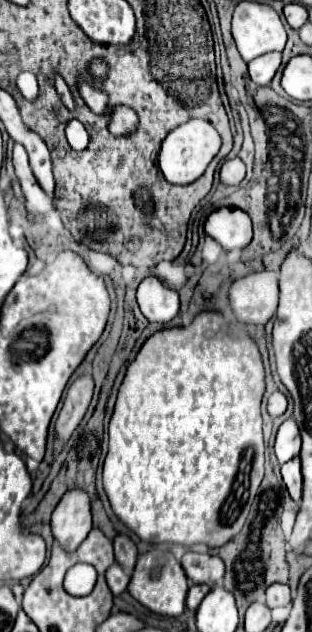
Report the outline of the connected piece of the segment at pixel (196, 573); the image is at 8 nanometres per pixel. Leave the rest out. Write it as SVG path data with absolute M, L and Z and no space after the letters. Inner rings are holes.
M189 550L189 552L185 552L181 564L183 564L187 578L193 584L215 586L223 580L223 574L225 574L223 560L213 554L199 554L199 552Z

